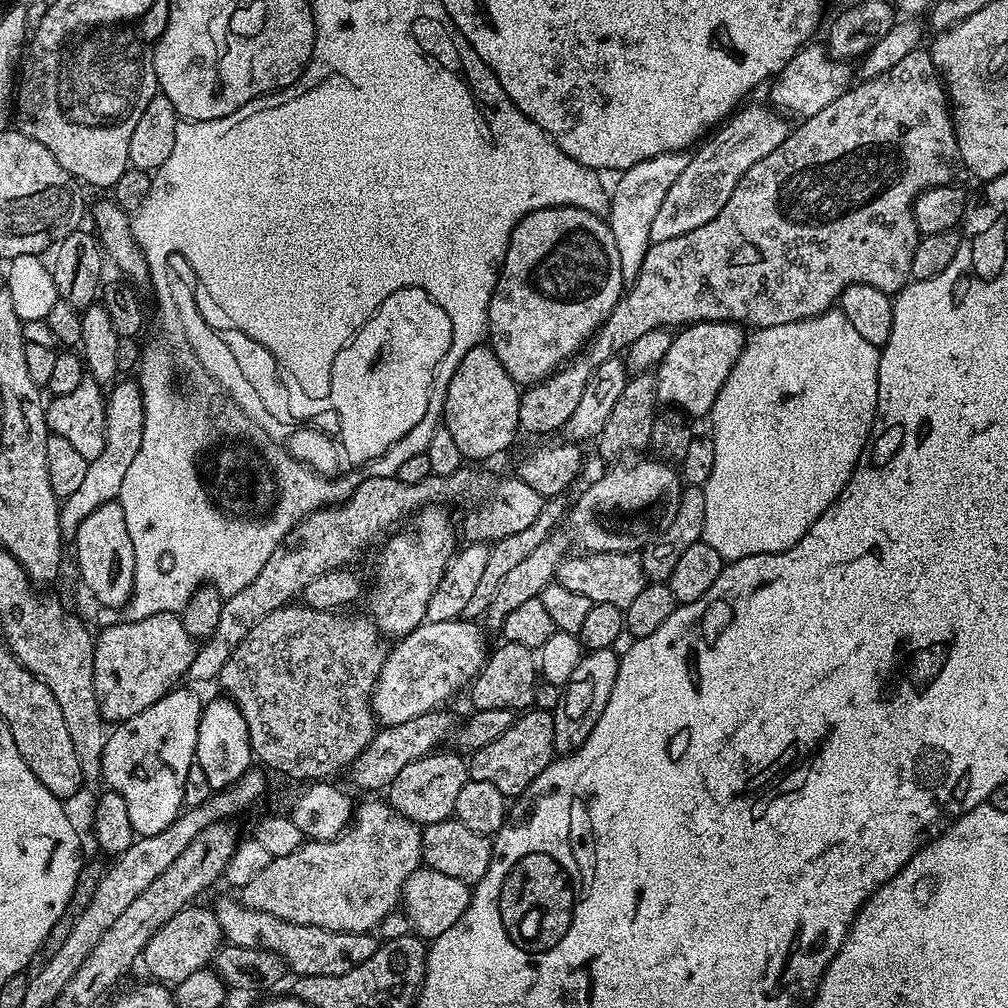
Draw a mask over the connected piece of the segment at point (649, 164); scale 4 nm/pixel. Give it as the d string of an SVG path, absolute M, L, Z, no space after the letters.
M663 152L654 158L646 158L646 162L638 162L630 166L617 177L618 182L615 188L613 186L609 197L606 219L614 234L614 242L617 243L618 260L626 284L638 278L642 270L642 262L653 245L650 238L650 225L654 223L654 218L658 215L670 186L678 182L688 162L689 157L684 152Z

